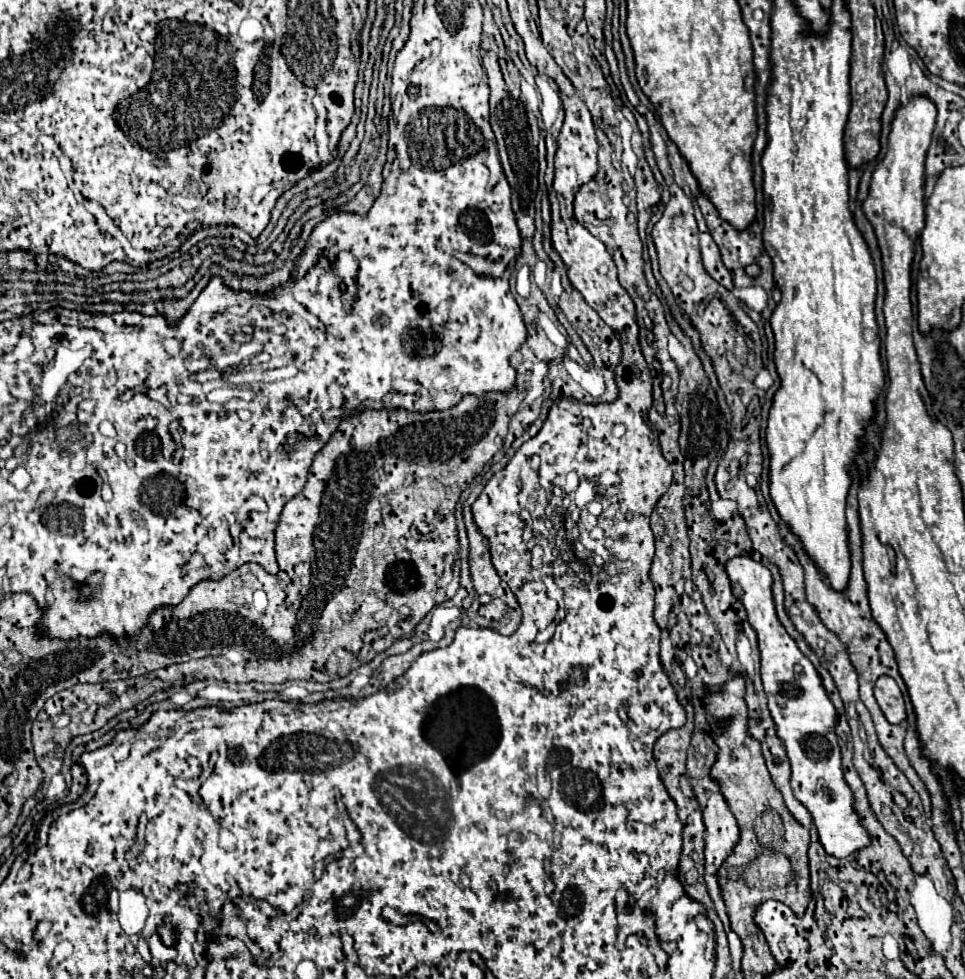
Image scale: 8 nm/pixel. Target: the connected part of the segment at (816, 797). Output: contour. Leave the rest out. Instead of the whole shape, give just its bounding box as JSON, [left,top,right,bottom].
[725,556,869,858]

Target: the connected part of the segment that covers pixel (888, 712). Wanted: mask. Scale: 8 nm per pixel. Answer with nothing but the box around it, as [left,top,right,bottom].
[875,676,905,724]

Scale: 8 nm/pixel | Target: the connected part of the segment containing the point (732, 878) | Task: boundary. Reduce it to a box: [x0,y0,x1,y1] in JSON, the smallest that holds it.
[705,676,811,914]

